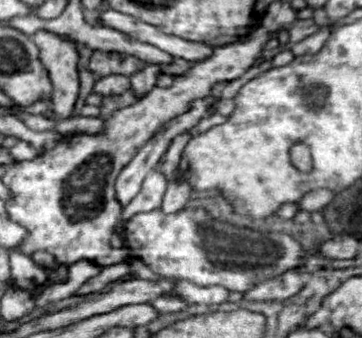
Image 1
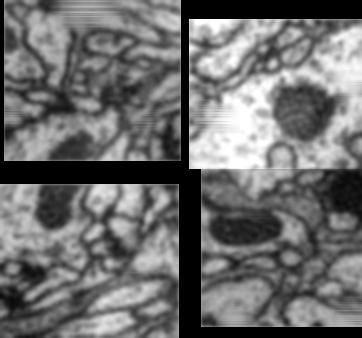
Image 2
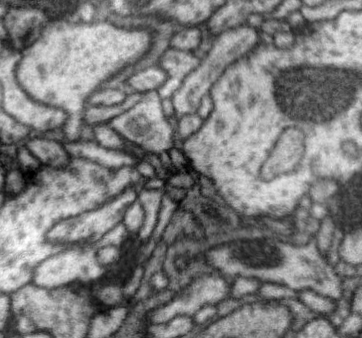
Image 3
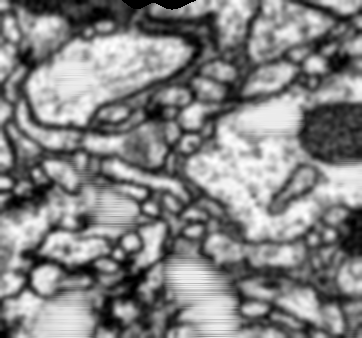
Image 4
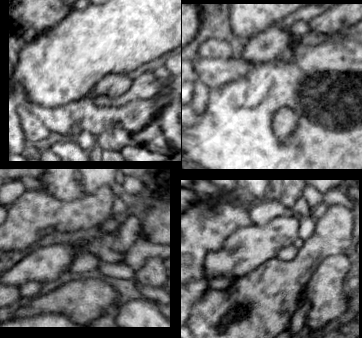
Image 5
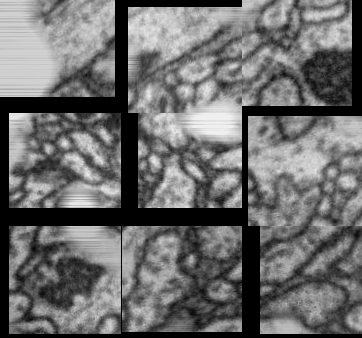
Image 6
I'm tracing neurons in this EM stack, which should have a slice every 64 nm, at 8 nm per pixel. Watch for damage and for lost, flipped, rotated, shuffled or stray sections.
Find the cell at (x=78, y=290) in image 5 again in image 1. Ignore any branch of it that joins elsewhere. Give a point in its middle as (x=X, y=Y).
(x=225, y=336)

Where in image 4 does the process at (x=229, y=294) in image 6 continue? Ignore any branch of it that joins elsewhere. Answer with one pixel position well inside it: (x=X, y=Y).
(x=181, y=335)

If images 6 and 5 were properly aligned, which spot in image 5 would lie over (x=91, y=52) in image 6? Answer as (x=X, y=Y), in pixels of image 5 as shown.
(x=99, y=68)

